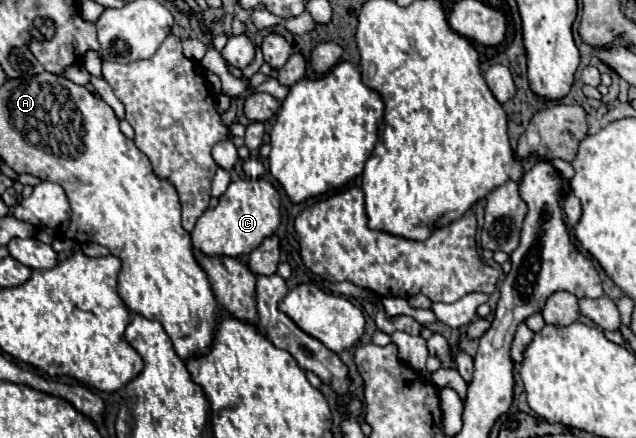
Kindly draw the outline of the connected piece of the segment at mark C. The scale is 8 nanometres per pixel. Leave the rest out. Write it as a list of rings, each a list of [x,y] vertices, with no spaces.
[[[238,179],[238,181],[230,183],[230,187],[220,197],[220,201],[214,209],[206,209],[204,215],[200,215],[200,219],[196,221],[190,235],[192,235],[194,249],[204,255],[208,255],[208,257],[224,255],[224,257],[238,259],[240,255],[250,255],[256,247],[260,247],[260,243],[268,235],[274,235],[278,225],[280,225],[280,193],[278,193],[278,189],[266,179]]]

